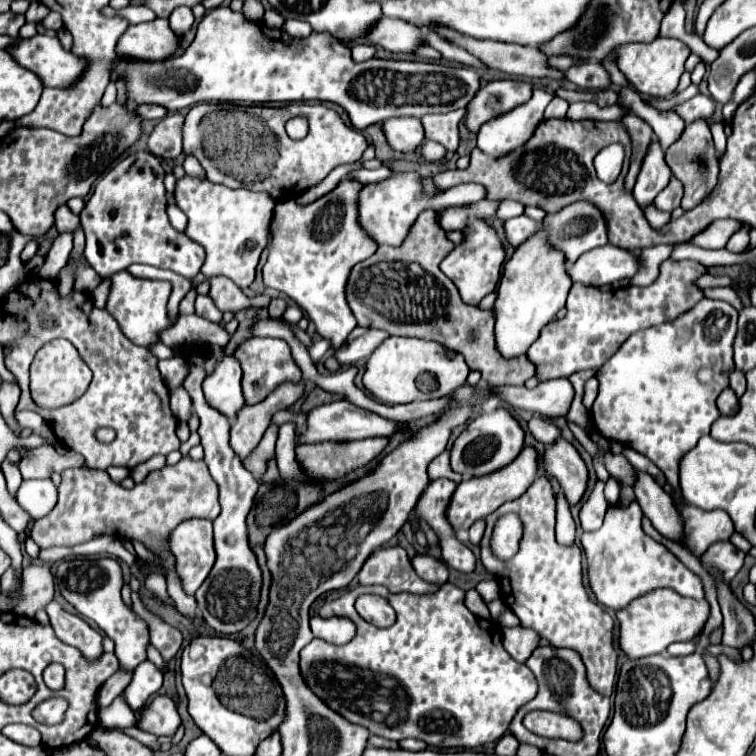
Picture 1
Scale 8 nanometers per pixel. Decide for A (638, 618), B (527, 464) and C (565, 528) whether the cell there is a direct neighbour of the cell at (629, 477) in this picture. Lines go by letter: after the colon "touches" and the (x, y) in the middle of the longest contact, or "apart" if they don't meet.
A: apart
B: apart
C: apart

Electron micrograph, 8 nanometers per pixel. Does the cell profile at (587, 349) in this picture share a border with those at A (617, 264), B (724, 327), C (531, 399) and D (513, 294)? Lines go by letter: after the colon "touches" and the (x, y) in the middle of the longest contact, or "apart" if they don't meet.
A: touches (586, 284)
B: touches (651, 326)
C: touches (553, 378)
D: touches (538, 335)

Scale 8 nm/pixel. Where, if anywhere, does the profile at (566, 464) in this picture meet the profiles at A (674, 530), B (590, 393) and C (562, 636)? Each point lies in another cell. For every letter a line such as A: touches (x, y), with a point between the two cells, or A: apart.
A: apart
B: apart
C: touches (556, 480)

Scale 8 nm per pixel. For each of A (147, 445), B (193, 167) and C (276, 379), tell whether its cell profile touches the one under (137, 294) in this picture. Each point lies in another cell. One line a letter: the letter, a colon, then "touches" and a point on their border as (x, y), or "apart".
A: touches (123, 332)
B: apart
C: apart

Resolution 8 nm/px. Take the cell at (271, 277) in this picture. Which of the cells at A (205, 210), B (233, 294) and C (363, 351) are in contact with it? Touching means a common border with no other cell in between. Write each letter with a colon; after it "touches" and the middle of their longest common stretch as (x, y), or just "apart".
A: touches (269, 224)
B: apart
C: touches (346, 337)

